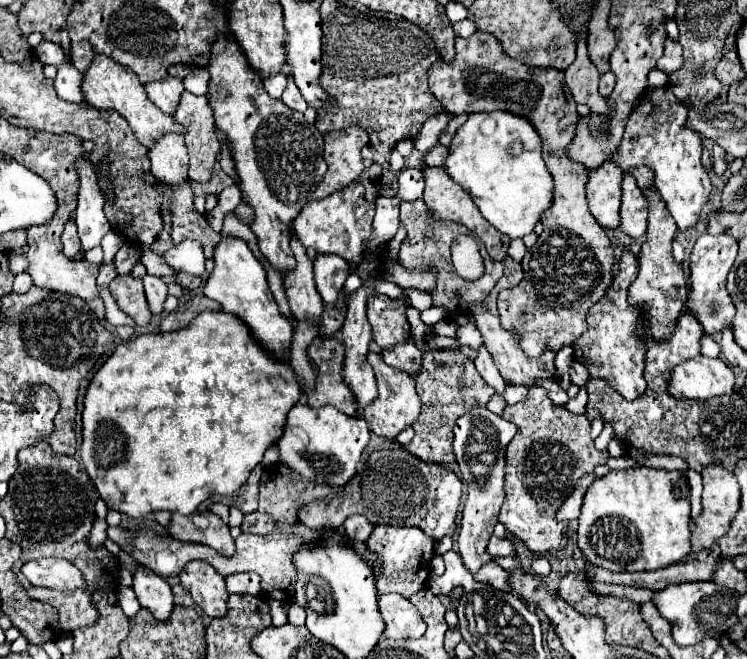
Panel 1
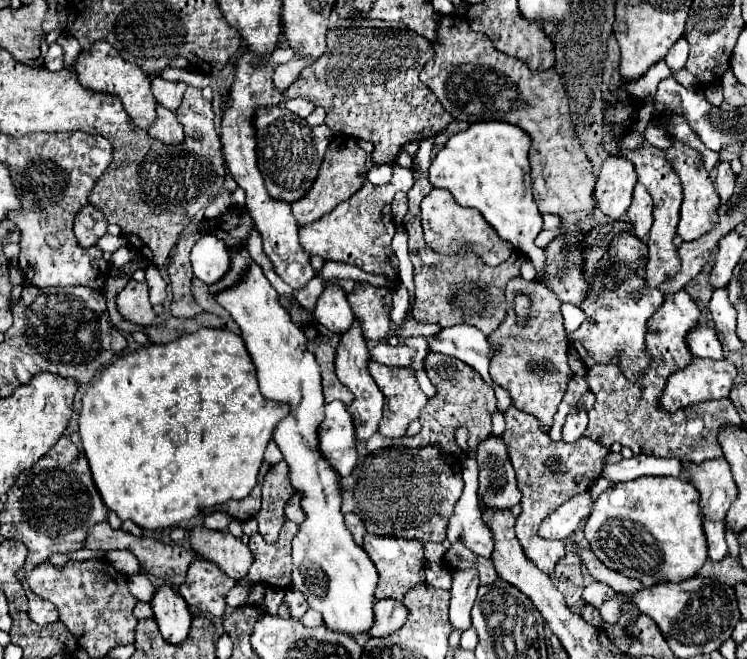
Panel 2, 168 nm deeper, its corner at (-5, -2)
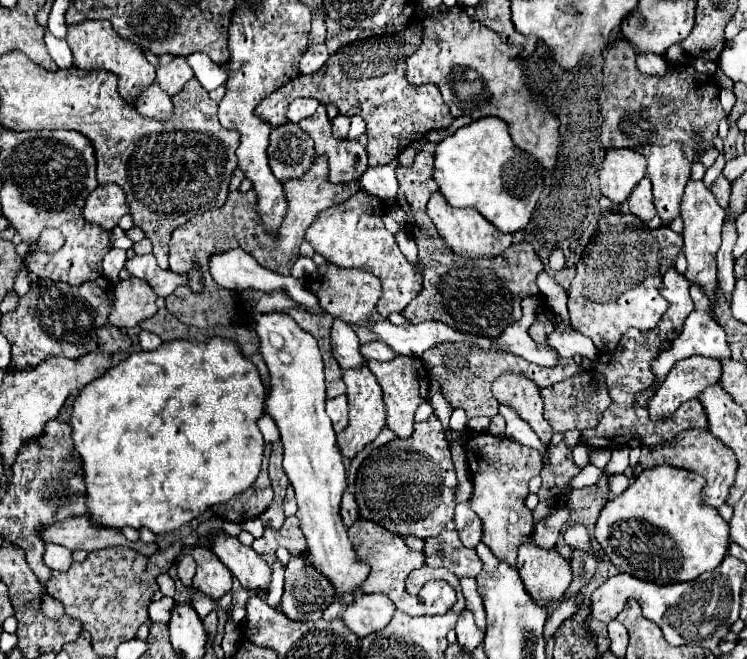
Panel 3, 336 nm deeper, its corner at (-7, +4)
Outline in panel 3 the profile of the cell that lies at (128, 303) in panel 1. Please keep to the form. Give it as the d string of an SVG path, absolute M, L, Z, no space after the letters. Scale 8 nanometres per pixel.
M140 278L120 280L114 290L114 306L110 312L110 322L118 328L132 328L140 320L152 318L156 314L156 294Z

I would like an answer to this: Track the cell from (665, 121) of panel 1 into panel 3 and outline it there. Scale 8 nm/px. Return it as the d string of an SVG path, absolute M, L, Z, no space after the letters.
M688 180L686 192L682 198L682 220L684 220L684 254L688 260L686 280L696 282L704 288L708 298L714 298L714 292L718 288L716 284L716 252L720 248L720 232L724 224L726 210L720 208L716 198L712 196L710 188L702 180Z

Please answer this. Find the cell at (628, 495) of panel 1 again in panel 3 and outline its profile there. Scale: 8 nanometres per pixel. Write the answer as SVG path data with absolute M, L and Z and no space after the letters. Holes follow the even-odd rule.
M654 466L644 470L620 496L604 504L594 538L620 572L654 584L694 580L702 572L716 568L724 560L730 544L728 524L714 508L702 502L700 490L704 484L706 480L700 474L682 468ZM666 534L678 548L676 562L670 562L670 552L666 552Z

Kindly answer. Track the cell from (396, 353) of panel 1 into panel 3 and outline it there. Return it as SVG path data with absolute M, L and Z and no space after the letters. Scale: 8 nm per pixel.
M376 340L376 342L368 342L368 344L362 344L360 346L360 352L362 352L362 356L366 358L366 360L392 360L392 358L396 358L396 354L392 352L392 348L388 348L388 344L384 344L384 342L380 342L380 340Z

